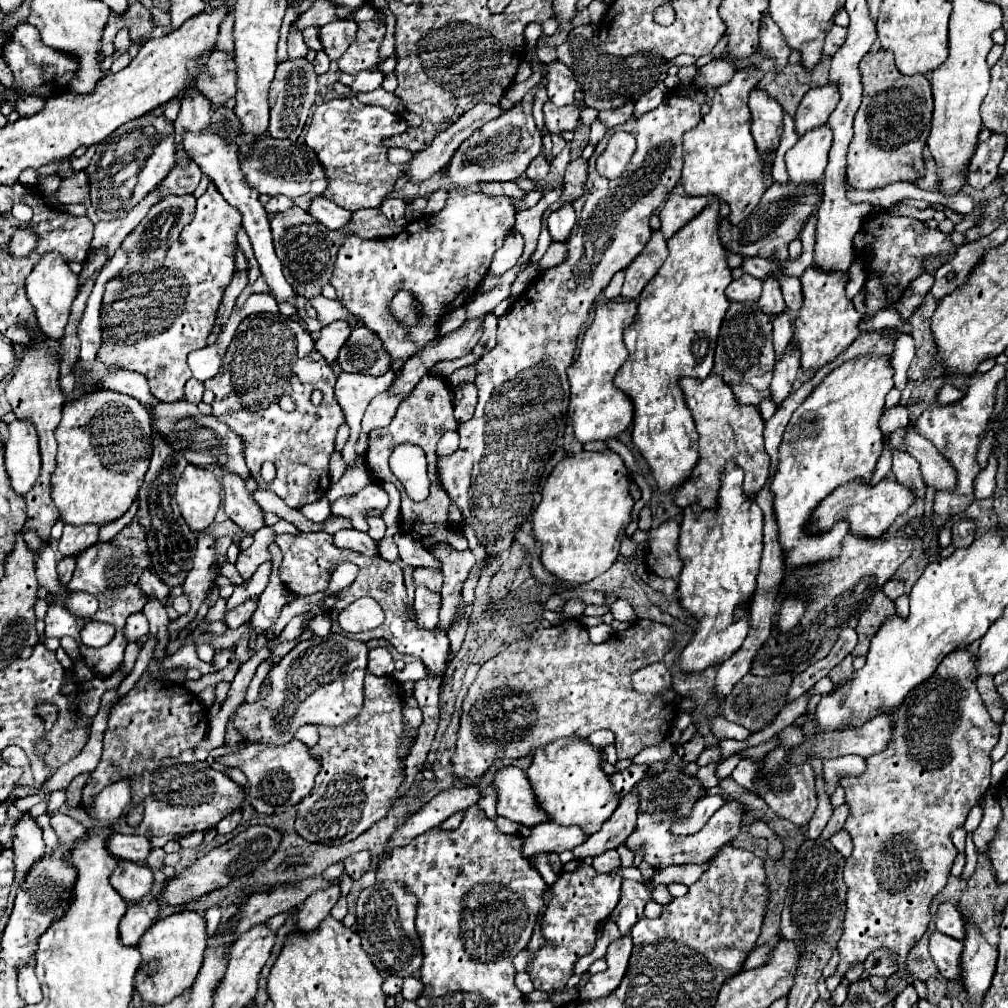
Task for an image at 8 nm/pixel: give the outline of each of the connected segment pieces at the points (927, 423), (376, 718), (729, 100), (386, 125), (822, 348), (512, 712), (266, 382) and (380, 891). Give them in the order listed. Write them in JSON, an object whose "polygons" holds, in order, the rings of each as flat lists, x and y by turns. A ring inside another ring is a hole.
{"polygons":[[[996,365,988,373,968,375,966,393,960,401,950,403,950,405,936,405,936,403,928,405,914,423,914,431,926,437,928,441,932,441,938,447,938,451,946,455,950,463,954,463,954,467,958,467,958,491,954,491,954,495,946,495,946,491,942,491,942,495,934,497,934,525,936,527,942,527,950,517,962,513,974,501,972,481,974,481,974,475,978,475,980,471,980,465,976,463,978,445,982,443,990,427,992,411,996,405,996,387,1004,379,1004,371,1006,371,1004,365]],[[372,673,366,675,364,683,366,699,358,717,338,727,318,725,320,741,312,747,312,755,320,759,322,769,310,795,298,805,296,815,296,831,306,841,332,841,338,845,358,837,386,817,406,779,402,757,398,755,406,731,400,683,394,677,376,677]],[[738,69,730,83,722,85,714,93,710,111,702,121,684,135,684,167,682,167,682,187,688,195,718,197,730,205,728,221,742,223,752,209,760,203,766,191,764,163,756,149,754,137,750,133,752,115,748,109,748,95,758,85,762,73,756,69]],[[346,95,316,107,306,133,306,145,318,153,318,159,322,161,330,179,324,195,348,211,356,211,360,207,380,207,392,193,392,187,404,167,392,165,386,159,388,149,382,145,382,139,404,133,406,127,408,125,402,115,390,113,384,107,364,105,354,95]],[[810,265,802,275,804,305,796,317,796,331,792,339,800,347,800,363,804,369,820,369,822,365,834,361,858,335,862,315,856,311,854,303,846,297,848,271,820,271]],[[566,619,548,629,538,627,532,633,532,645,530,635,514,641,506,651,492,657,480,667,474,683,468,689,468,695,464,697,456,753,452,759,454,775,476,779,484,775,496,759,526,757,556,739,586,739,596,729,610,729,616,735,618,759,632,759,644,747,662,743,666,739,666,733,670,731,672,707,666,701,662,701,658,693,634,693,630,687,630,671,660,661,664,653,672,647,672,641,674,631,670,627,646,619,638,621,622,633,614,633,608,641,600,645,594,645,590,641,588,629,576,619]],[[256,313,240,321,234,341,228,345,222,357,218,375,204,381,204,387,214,393,212,415,226,423,236,435,240,435,250,473,254,477,260,477,260,465,264,461,272,461,276,465,276,479,266,489,276,493,288,507,296,509,306,503,322,499,326,493,322,483,330,483,328,461,330,455,334,453,334,439,338,427,344,423,344,413,338,401,334,399,334,379,336,379,334,371,326,361,322,361,322,355,318,355,318,351,314,349,310,333,300,323,280,313],[314,389,320,389,324,395,318,407,310,403,310,395],[282,395,290,395,296,401,298,409,290,413,282,411,278,405,278,399]],[[382,883,368,887,360,893,356,903,356,931,362,937,362,947,376,965,378,971,396,977,418,975,422,965,422,949,418,943,418,933,414,927,416,903,414,895,402,891,402,883]]]}

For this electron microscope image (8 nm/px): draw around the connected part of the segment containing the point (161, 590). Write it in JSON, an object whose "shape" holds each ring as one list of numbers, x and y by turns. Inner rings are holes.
{"shape":[[148,567,148,569,142,571,142,575,140,575,140,579,138,579,138,587,140,587,146,595,158,597,162,603,166,601,168,593,170,593,170,587,168,587,162,579,158,579,158,575,152,571,152,567]]}

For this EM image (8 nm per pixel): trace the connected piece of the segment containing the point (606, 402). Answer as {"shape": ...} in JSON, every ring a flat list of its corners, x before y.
{"shape":[[610,301,606,305,598,305,596,317,584,333,580,353,576,361,568,367,568,381,570,381,568,419,572,421,574,437,580,443,614,439,622,431,626,431,632,423,632,403,622,391,614,387,612,379,628,357,622,333,634,321,634,315,636,315,634,301,624,301,624,303]]}

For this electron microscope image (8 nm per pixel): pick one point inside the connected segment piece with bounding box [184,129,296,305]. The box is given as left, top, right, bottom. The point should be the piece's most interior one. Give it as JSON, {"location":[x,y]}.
{"location":[219,161]}

